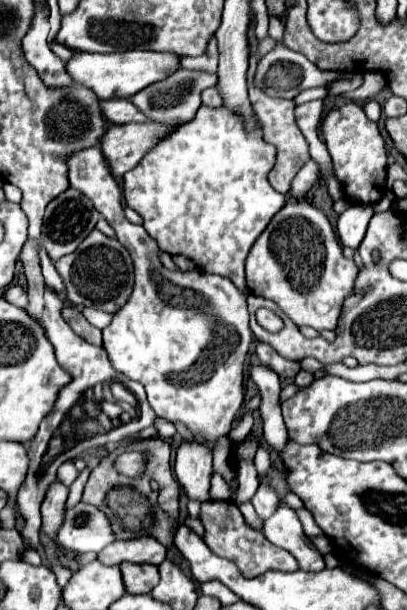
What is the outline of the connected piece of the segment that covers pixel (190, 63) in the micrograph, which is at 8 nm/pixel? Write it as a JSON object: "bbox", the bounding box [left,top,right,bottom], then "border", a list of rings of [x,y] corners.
{"bbox":[181,38,217,72],"border":[[[211,38],[209,46],[207,46],[207,52],[199,58],[189,58],[189,56],[183,56],[181,58],[181,68],[185,70],[201,70],[201,72],[217,72],[217,40]]]}

